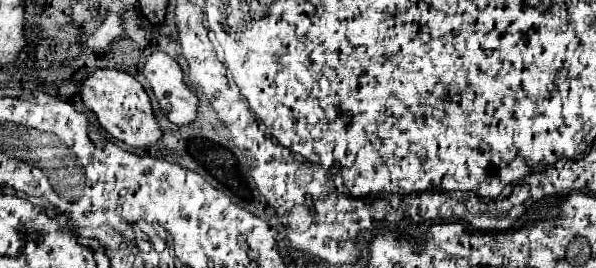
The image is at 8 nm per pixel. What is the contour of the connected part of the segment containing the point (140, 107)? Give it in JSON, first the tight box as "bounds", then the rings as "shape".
{"bounds":[81,70,161,148],"shape":[[[95,70],[89,78],[81,84],[81,96],[85,106],[95,112],[99,124],[117,140],[135,146],[135,148],[149,148],[161,140],[161,128],[157,124],[155,112],[151,108],[151,100],[145,88],[129,74],[119,70]]]}

